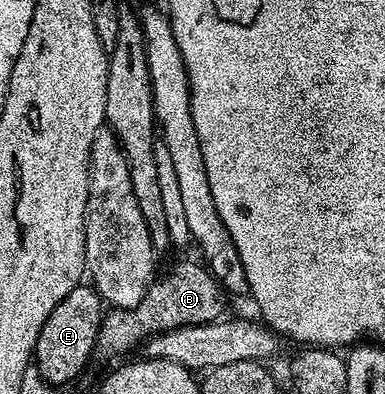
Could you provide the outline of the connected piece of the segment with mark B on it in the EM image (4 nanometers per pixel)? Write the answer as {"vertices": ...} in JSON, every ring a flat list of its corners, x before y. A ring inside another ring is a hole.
{"vertices":[[183,260,171,268,168,276,160,275,152,283,144,300,132,308,114,308,104,311,100,322,99,336,96,338,94,355,111,360,114,356,123,356,135,347,142,345,148,337,159,336,174,328,184,328,194,324,211,324,224,315,223,299,225,293,219,281,211,275,202,263,194,264]]}

